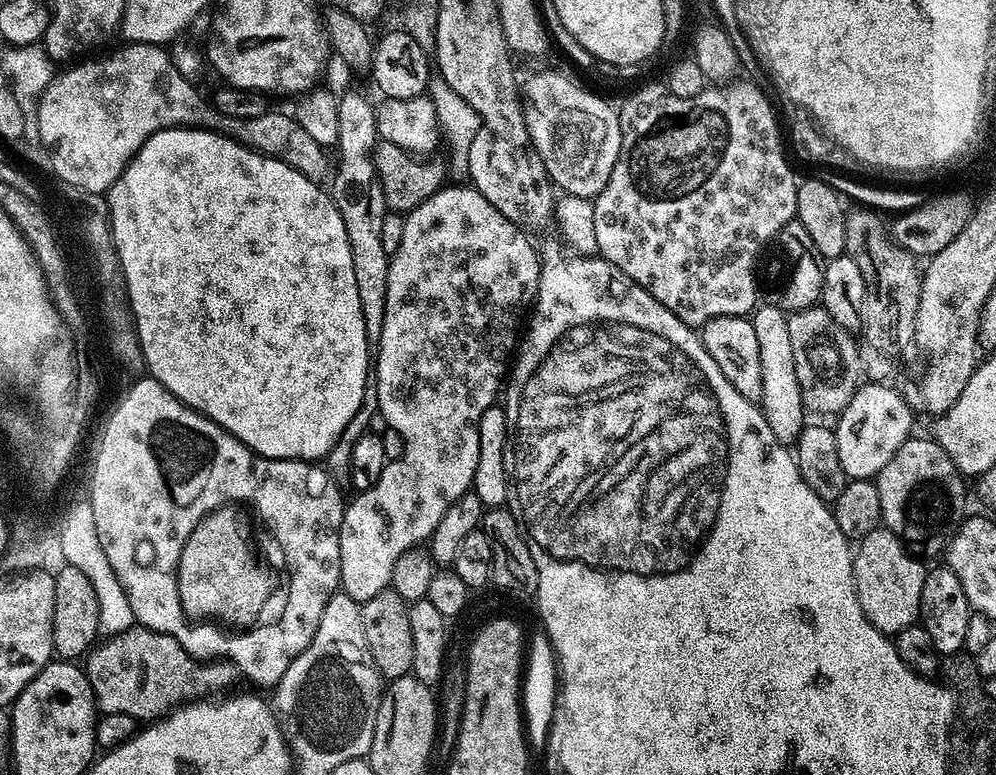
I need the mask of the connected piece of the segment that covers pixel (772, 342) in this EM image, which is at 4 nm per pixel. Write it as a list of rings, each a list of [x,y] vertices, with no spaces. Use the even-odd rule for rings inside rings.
[[[761,303],[751,313],[754,335],[758,338],[758,360],[762,362],[762,414],[772,432],[784,445],[795,445],[800,431],[806,427],[806,409],[802,390],[798,386],[798,370],[794,370],[794,346],[790,346],[789,313],[777,308],[775,303]]]

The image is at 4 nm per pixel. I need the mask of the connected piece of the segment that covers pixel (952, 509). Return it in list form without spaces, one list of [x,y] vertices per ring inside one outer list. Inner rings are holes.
[[[909,438],[894,454],[894,458],[886,464],[879,474],[874,477],[874,483],[878,490],[878,498],[882,502],[882,514],[880,515],[883,527],[893,532],[902,541],[905,548],[917,558],[924,556],[936,556],[947,549],[948,543],[954,538],[969,515],[968,488],[965,477],[954,466],[948,451],[939,442],[933,440],[916,440]]]

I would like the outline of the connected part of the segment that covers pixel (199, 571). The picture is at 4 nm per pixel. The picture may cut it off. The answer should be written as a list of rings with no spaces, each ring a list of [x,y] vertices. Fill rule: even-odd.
[[[225,506],[204,516],[182,550],[176,581],[184,613],[193,622],[219,622],[224,626],[237,624],[237,629],[244,630],[263,617],[260,615],[264,612],[264,592],[270,591],[272,584],[268,581],[267,570],[256,561],[252,553],[253,521],[250,516],[248,521],[247,514],[240,508],[243,507]]]

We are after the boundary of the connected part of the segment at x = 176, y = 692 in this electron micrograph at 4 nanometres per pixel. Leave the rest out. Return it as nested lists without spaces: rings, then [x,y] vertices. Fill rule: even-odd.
[[[133,626],[117,636],[107,637],[97,643],[87,653],[86,671],[88,681],[94,690],[96,707],[103,715],[130,714],[137,722],[155,722],[168,715],[177,706],[185,702],[195,702],[209,694],[220,694],[231,686],[235,680],[241,679],[241,674],[235,666],[227,662],[205,662],[195,660],[170,634],[158,634],[149,628]]]

